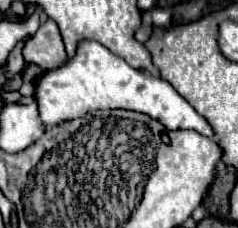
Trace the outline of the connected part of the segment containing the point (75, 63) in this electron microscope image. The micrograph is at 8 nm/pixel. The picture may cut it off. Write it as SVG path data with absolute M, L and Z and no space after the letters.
M91 39L79 41L77 51L71 59L67 59L61 67L53 71L45 71L35 81L35 101L39 117L45 125L59 125L97 109L131 109L157 119L167 131L193 129L209 139L215 139L215 133L207 119L201 117L171 87L169 81L155 77L147 71L133 69L125 59Z

